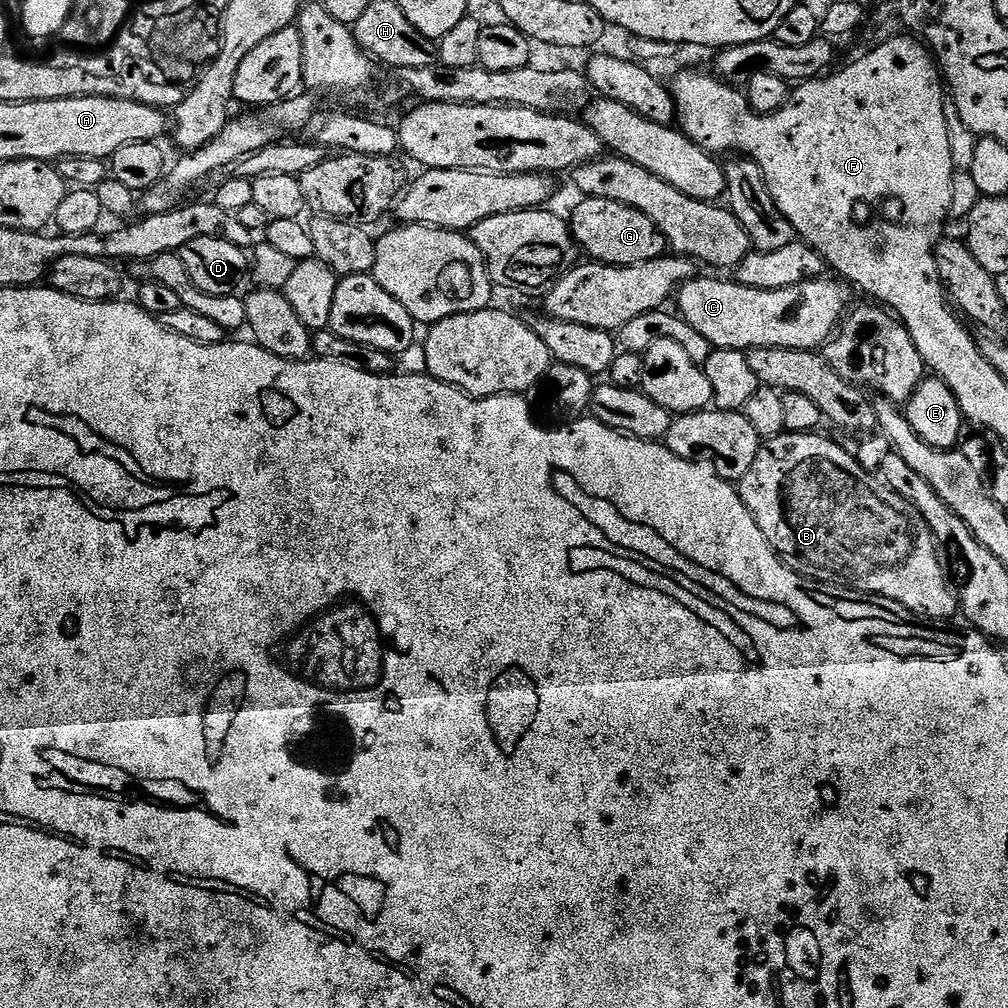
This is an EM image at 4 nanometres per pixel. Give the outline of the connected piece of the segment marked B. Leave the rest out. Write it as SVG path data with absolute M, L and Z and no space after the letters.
M785 431L783 436L776 436L772 440L761 443L758 458L754 458L754 466L746 470L744 479L739 481L738 491L742 502L750 510L754 522L762 530L762 534L770 542L773 549L780 553L784 562L793 572L799 573L805 578L815 580L817 583L835 585L835 580L844 586L851 586L857 592L871 592L875 596L885 596L891 600L902 602L911 612L916 612L930 620L937 622L948 622L952 615L958 612L958 596L950 583L949 573L946 571L945 561L942 559L939 547L930 526L922 518L922 514L910 502L906 502L901 496L879 480L878 477L869 474L862 465L857 462L855 455L844 448L839 448L832 440L827 440L821 434L812 432L789 432Z

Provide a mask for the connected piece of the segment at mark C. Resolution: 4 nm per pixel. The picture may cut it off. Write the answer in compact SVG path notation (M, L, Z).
M693 278L680 285L679 315L717 348L807 348L827 345L849 311L849 289L839 279L807 280L782 290L754 290L735 282Z

